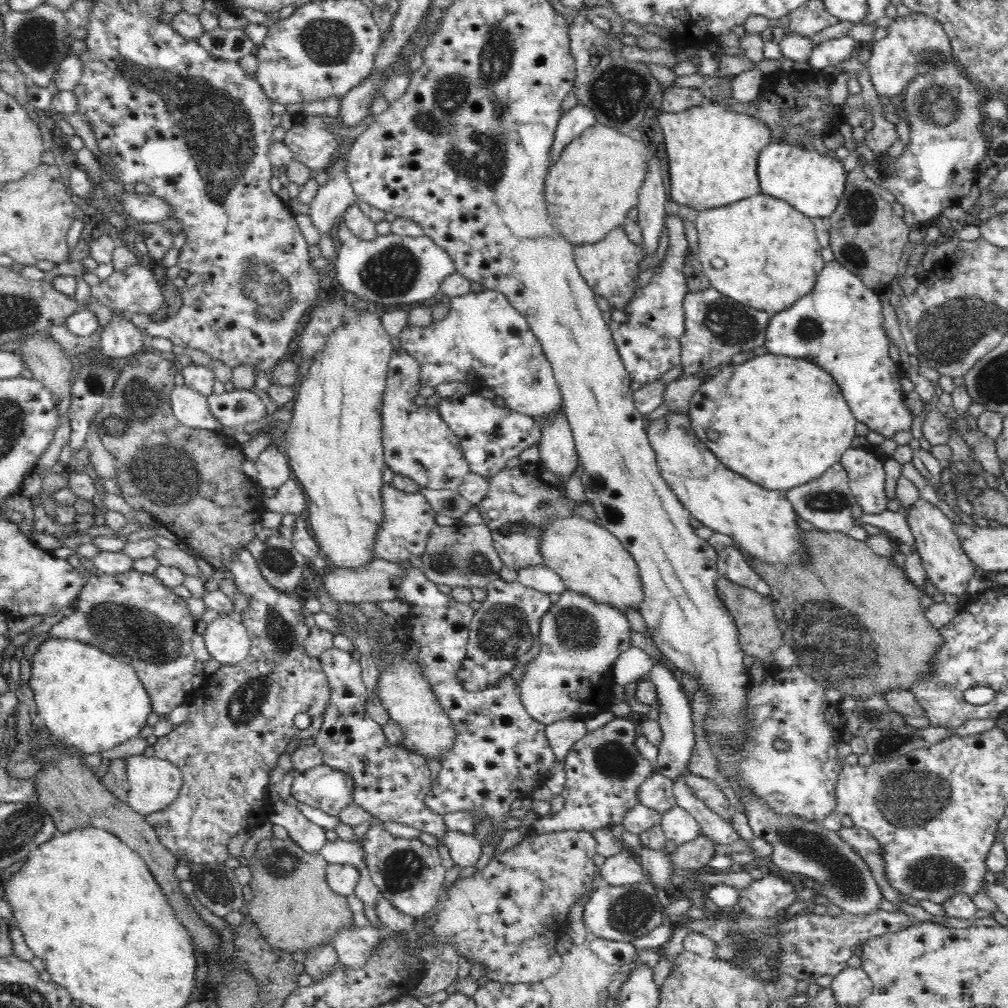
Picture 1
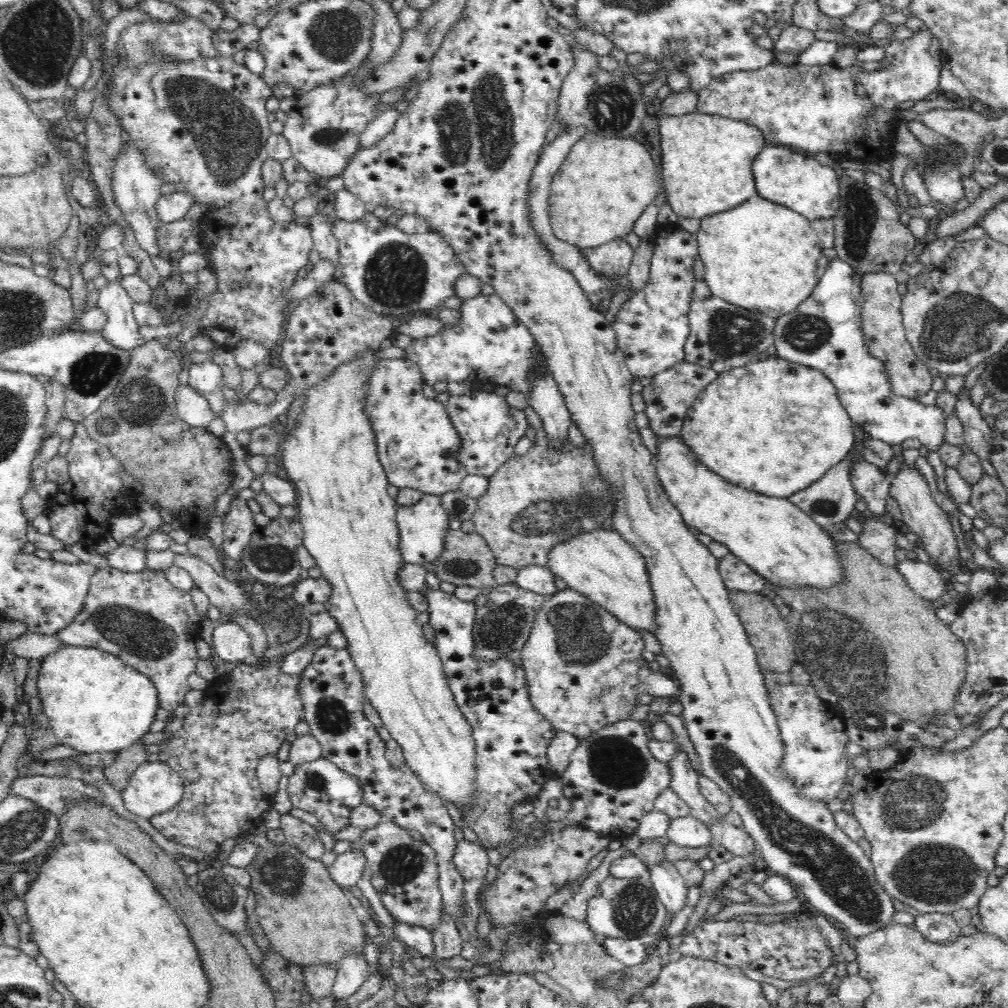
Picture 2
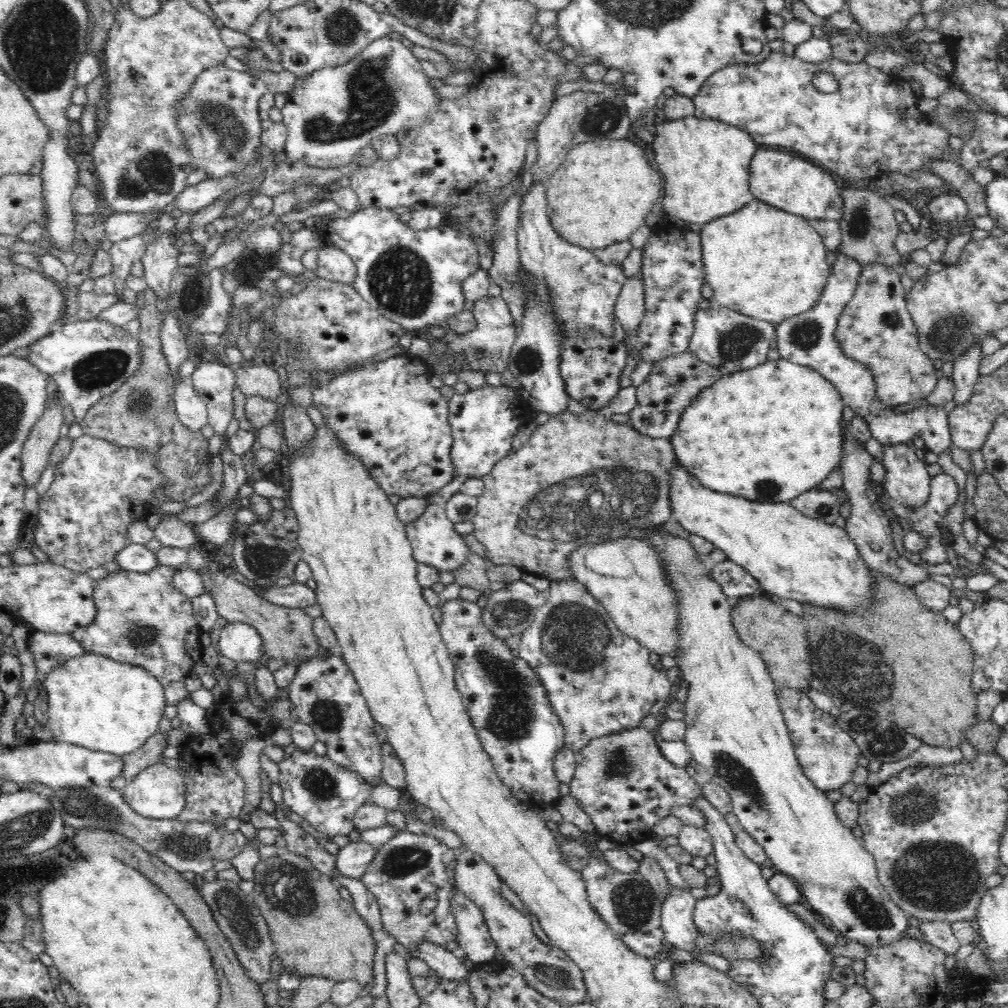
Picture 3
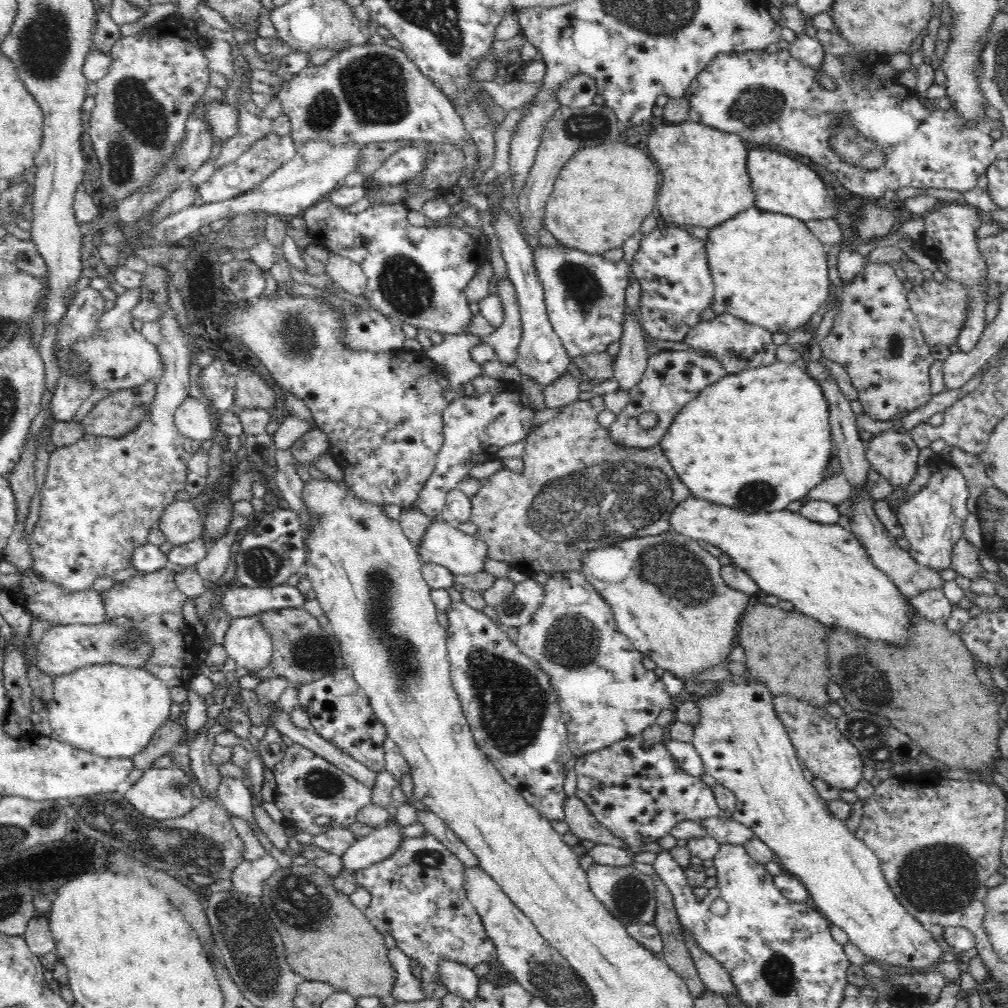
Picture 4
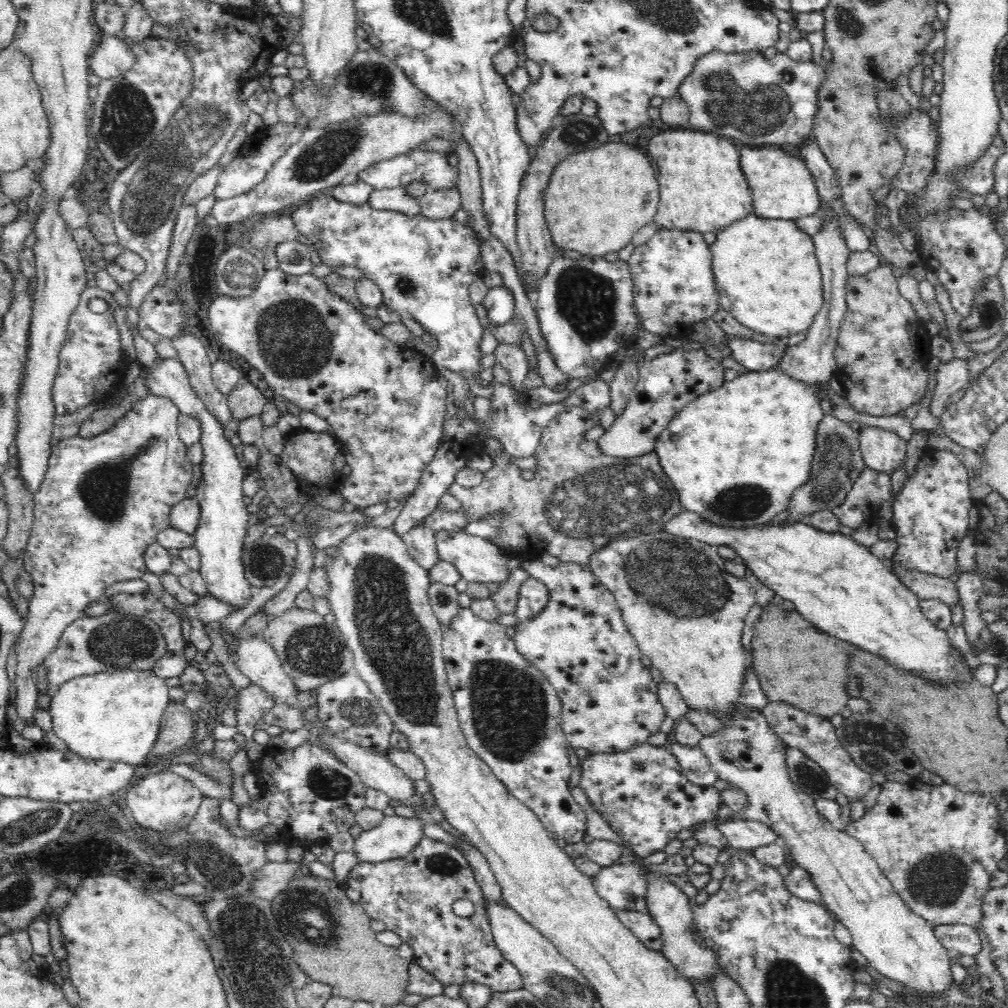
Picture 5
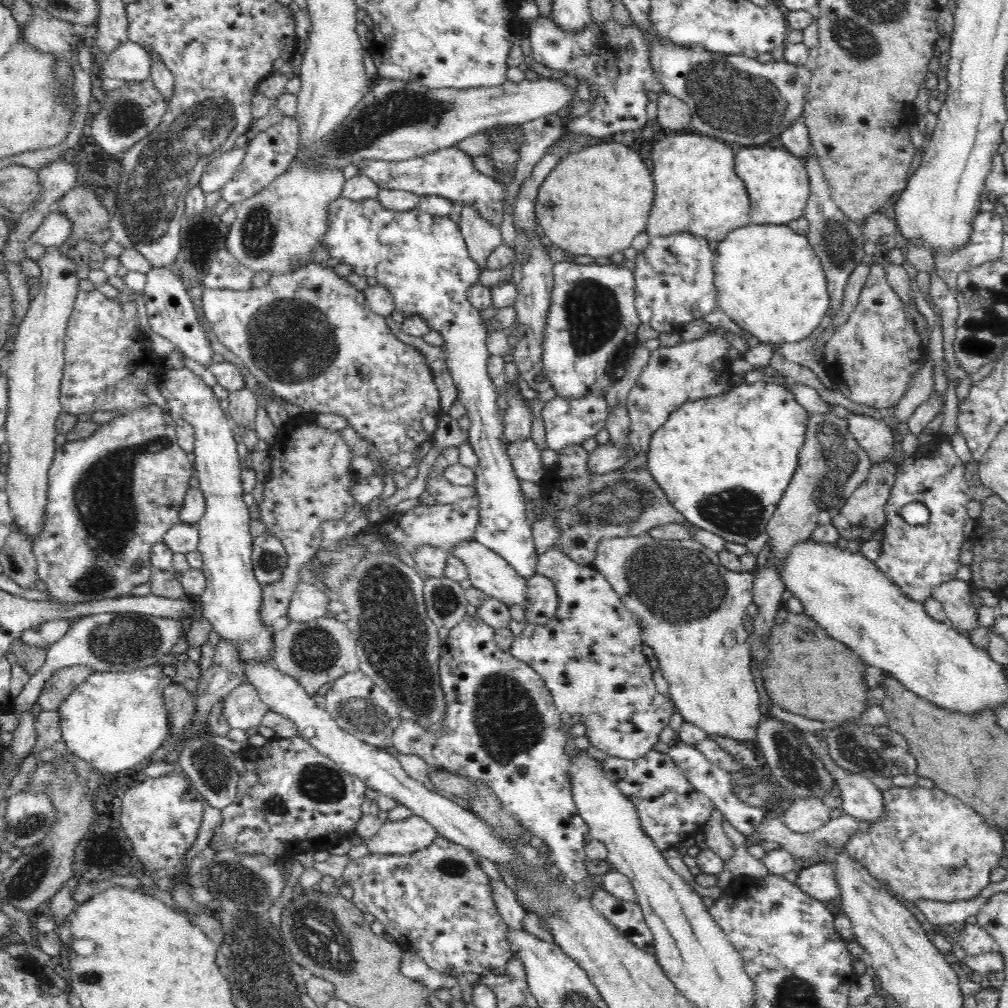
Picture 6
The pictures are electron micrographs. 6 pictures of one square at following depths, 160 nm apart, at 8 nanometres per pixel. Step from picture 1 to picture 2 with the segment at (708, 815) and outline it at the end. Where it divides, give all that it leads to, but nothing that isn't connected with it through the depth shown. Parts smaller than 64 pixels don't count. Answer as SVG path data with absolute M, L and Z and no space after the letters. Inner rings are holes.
M720 821L711 828L712 840L726 850L730 850L734 856L748 856L754 854L757 849L755 840L743 827L736 827L727 821Z

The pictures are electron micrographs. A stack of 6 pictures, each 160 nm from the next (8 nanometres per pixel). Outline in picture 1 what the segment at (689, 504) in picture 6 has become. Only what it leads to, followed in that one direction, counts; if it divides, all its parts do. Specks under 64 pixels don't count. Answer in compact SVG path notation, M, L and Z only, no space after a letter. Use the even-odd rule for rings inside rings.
M770 353L763 356L756 355L742 364L732 363L727 367L722 367L718 373L696 389L689 406L688 417L690 417L693 434L700 439L700 442L704 443L704 446L710 448L716 454L717 460L720 460L724 466L728 466L732 472L744 476L744 479L752 484L758 484L769 490L780 490L781 492L788 492L796 486L808 484L808 482L823 476L834 464L841 463L842 456L851 447L850 444L856 436L857 422L848 403L846 403L846 399L844 399L844 395L842 395L840 387L823 368L804 359L793 359L789 356L778 356Z

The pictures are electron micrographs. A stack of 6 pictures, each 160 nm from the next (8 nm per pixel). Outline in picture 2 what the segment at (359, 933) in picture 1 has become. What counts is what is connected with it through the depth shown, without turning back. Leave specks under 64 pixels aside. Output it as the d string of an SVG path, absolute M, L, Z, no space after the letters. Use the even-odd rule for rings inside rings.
M348 955L337 968L332 996L338 1000L348 1000L351 996L356 996L370 975L364 956L359 958L358 955Z

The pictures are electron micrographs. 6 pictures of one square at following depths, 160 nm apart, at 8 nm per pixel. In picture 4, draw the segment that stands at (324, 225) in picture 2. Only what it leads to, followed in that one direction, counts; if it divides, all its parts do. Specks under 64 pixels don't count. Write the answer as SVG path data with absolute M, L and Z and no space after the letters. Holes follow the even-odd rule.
M330 255L325 272L338 284L339 288L354 296L365 295L367 276L356 262L342 256Z

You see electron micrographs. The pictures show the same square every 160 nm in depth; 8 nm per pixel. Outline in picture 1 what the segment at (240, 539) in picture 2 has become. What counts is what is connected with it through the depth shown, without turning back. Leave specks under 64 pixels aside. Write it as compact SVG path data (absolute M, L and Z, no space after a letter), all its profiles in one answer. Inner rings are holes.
M240 546L232 552L229 569L234 576L238 593L252 599L250 608L242 613L243 625L247 628L251 649L249 655L236 666L225 665L217 673L207 676L199 690L189 699L188 717L184 722L175 725L173 732L158 738L152 746L155 756L168 760L180 768L183 776L183 785L178 798L166 808L145 817L146 822L156 831L160 842L171 850L177 858L185 864L212 864L224 863L228 858L228 842L242 830L251 832L260 828L267 820L268 807L271 801L267 793L270 780L268 770L278 764L278 760L286 746L292 739L310 739L316 737L322 724L324 708L330 700L328 695L328 681L324 671L320 670L319 657L312 657L304 653L303 642L310 634L310 627L304 622L302 604L300 600L289 593L273 588L257 567L254 555L247 546ZM248 690L262 692L260 706L252 718L232 720L230 718L230 704L240 700ZM300 712L307 712L311 718L307 729L300 729L294 725L294 716Z

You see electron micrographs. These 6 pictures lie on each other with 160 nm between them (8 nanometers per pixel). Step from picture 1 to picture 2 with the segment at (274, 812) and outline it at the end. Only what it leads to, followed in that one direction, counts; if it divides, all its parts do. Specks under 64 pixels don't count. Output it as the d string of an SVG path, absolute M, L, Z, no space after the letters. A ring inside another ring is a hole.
M286 813L281 814L279 829L285 834L288 845L301 850L312 860L321 860L325 853L324 844L312 825Z

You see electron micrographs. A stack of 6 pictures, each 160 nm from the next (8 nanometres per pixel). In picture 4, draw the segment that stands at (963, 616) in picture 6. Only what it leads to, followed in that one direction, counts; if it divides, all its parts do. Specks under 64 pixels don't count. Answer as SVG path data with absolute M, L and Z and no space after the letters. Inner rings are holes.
M860 496L856 500L854 520L851 520L851 532L864 545L873 563L882 569L882 572L887 573L900 590L900 593L903 593L908 600L918 596L918 594L922 594L922 592L928 592L928 590L943 590L945 581L942 577L936 571L919 565L908 551L896 545L897 538L890 536L886 531L884 524L878 520L878 516L874 513L872 505L873 501L869 500L867 496L864 496L864 498Z

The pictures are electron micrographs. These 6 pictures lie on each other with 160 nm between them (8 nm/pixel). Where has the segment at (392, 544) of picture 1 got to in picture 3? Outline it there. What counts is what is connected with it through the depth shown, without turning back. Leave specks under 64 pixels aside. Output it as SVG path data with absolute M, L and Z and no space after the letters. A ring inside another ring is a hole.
M456 475L450 484L444 486L444 488L439 491L436 498L427 500L428 507L424 511L424 516L406 528L406 533L411 542L416 562L433 566L440 571L449 570L450 572L461 569L466 564L468 555L472 552L464 536L456 531L456 524L447 518L444 507L445 503L448 502L455 493L458 493L460 488L462 488L470 478L470 476L466 475Z

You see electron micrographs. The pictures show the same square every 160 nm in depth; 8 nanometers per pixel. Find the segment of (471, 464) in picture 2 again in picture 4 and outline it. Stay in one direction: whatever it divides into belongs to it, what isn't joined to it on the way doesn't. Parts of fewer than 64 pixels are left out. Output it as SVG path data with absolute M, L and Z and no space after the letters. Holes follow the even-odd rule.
M499 385L482 395L459 396L448 403L443 412L444 442L435 470L419 493L418 499L408 509L416 509L436 520L445 507L447 495L457 489L466 475L471 474L474 466L495 460L499 448L526 441L534 428L532 425L536 411L533 412L532 408L526 410L521 402L519 389Z

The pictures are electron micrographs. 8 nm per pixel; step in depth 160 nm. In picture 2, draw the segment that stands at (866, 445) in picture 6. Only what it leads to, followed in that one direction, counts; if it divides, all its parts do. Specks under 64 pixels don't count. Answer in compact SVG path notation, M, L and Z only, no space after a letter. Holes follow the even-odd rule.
M893 444L891 448L894 454L893 459L899 460L901 466L899 467L899 472L890 482L889 497L896 500L902 512L903 523L912 530L911 536L915 537L919 543L924 544L926 552L930 554L936 564L952 571L958 569L959 556L956 536L952 531L949 517L945 514L944 509L935 502L928 479L918 471L916 464L910 465L905 463L902 458L904 448L901 444Z

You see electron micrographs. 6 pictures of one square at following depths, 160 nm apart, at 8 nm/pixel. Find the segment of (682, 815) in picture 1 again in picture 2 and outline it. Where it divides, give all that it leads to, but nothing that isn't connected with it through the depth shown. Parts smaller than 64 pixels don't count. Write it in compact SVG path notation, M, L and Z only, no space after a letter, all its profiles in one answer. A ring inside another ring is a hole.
M690 814L671 820L667 837L678 846L697 849L700 854L713 842L710 828Z

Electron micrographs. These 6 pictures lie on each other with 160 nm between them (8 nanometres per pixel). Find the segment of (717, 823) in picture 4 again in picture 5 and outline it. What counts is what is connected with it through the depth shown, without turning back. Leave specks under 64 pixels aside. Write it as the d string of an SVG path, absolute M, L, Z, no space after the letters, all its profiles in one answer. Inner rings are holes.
M731 818L728 822L717 826L734 848L751 848L774 844L778 833L770 826L758 820Z

